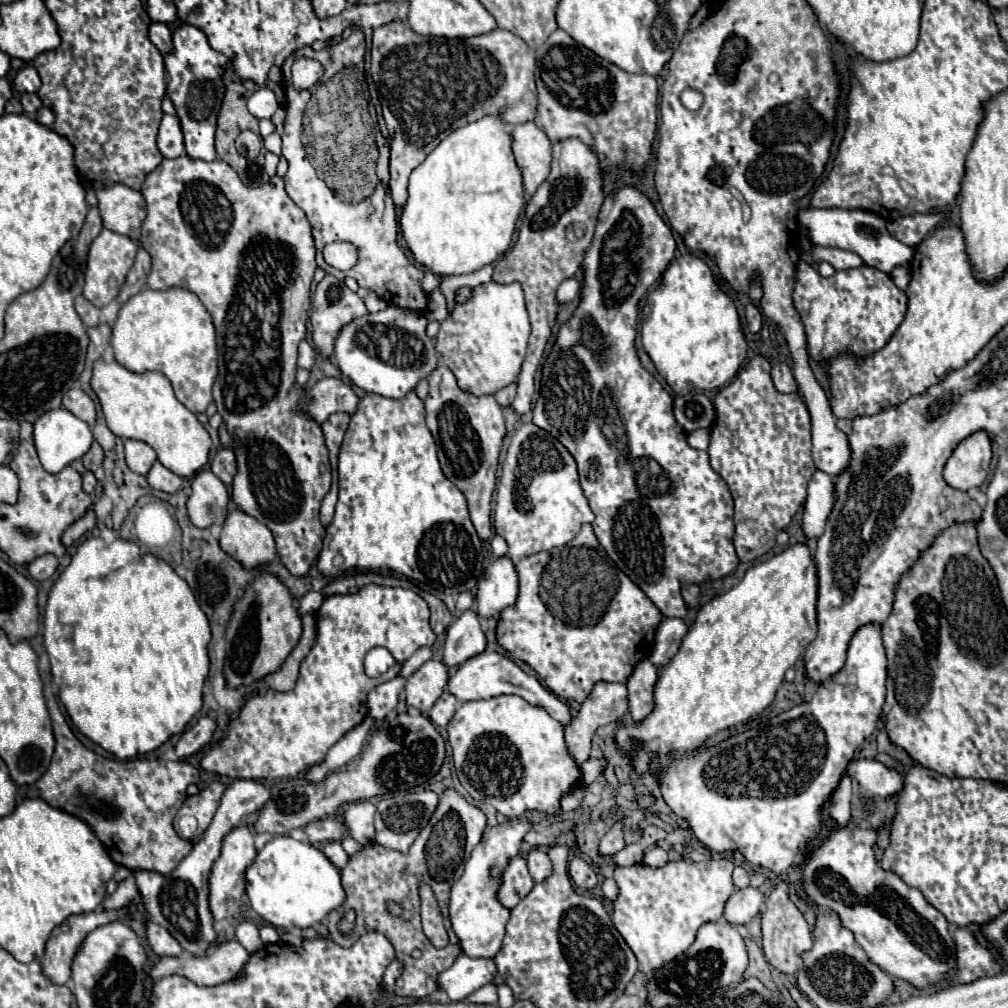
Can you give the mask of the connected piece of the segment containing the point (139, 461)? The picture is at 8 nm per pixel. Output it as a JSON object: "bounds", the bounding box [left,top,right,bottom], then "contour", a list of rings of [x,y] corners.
{"bounds":[125,440,157,476],"contour":[[[125,440],[125,458],[127,458],[127,466],[129,466],[133,472],[145,476],[145,474],[151,470],[151,466],[155,464],[157,454],[155,454],[155,450],[153,450],[149,444],[145,444],[145,442]]]}

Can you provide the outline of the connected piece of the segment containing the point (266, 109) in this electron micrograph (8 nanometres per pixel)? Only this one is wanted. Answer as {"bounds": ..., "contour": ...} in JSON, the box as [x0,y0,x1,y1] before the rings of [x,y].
{"bounds":[247,88,279,118],"contour":[[[257,88],[247,100],[247,108],[255,118],[271,118],[279,104],[271,88]]]}

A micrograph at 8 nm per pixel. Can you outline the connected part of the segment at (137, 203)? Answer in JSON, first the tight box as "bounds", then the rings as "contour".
{"bounds":[95,184,147,240],"contour":[[[113,184],[95,190],[99,200],[99,212],[103,226],[117,234],[137,240],[141,234],[141,224],[147,216],[147,204],[139,190],[125,184]]]}

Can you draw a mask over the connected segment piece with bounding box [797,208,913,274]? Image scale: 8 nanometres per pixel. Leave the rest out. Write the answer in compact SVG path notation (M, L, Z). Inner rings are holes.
M807 208L799 210L797 214L799 224L807 232L809 240L817 246L837 246L843 250L853 250L855 254L861 256L861 260L867 266L873 266L881 272L891 272L895 266L901 266L913 258L913 248L899 242L893 238L887 230L887 224L883 218L879 218L873 212L867 210L841 210L841 208L827 208L827 210L817 210L817 208Z

